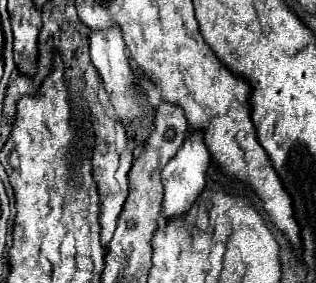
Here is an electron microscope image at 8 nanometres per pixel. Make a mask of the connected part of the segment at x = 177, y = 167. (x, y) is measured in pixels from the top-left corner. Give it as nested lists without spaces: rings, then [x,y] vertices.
[[[194,130],[192,134],[186,136],[184,144],[180,146],[180,150],[176,152],[176,156],[164,166],[162,170],[162,184],[164,184],[164,214],[166,218],[174,218],[174,216],[182,216],[188,212],[188,208],[192,206],[192,202],[196,200],[196,196],[202,192],[202,188],[206,186],[206,170],[210,164],[212,156],[206,148],[204,142],[204,132],[202,130]]]

